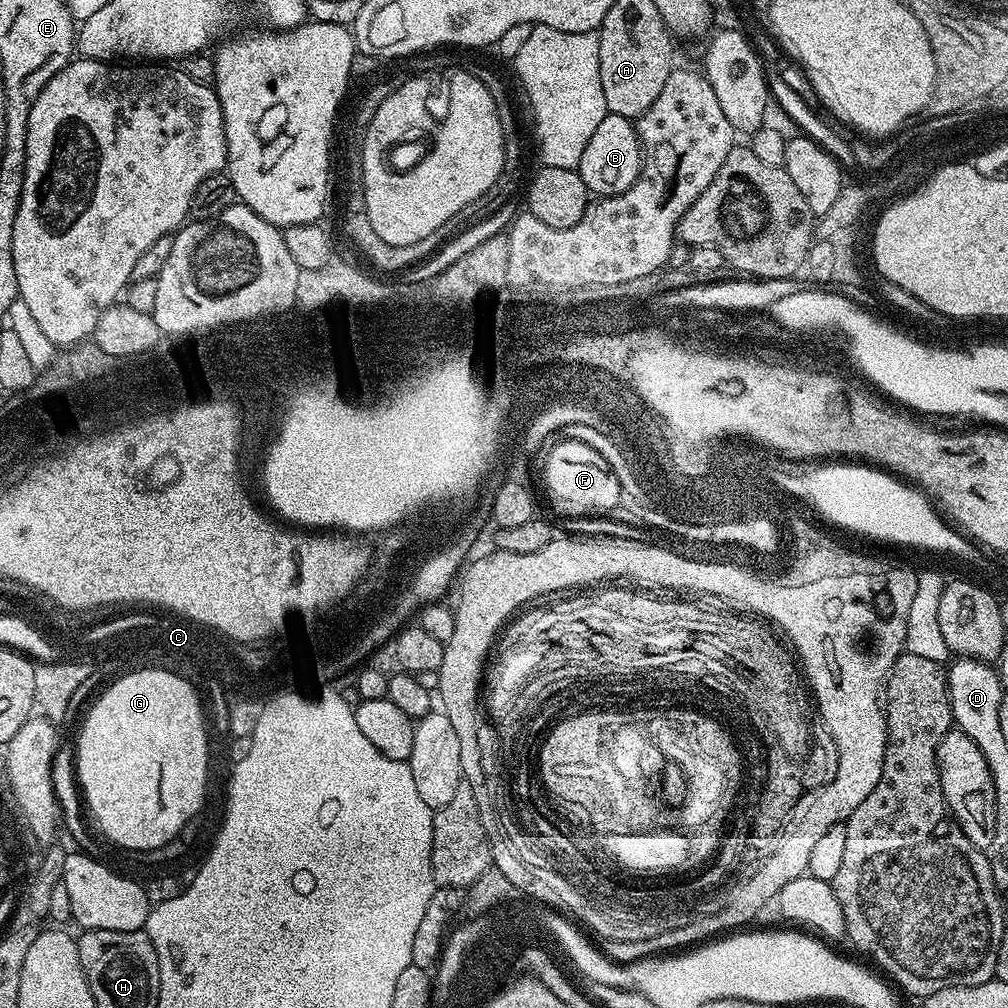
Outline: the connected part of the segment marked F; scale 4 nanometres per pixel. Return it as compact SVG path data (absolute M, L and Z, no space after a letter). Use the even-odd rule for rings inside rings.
M561 439L547 449L543 460L544 484L558 503L576 512L608 512L611 508L621 507L620 484L615 470L598 450L592 449L586 442Z

